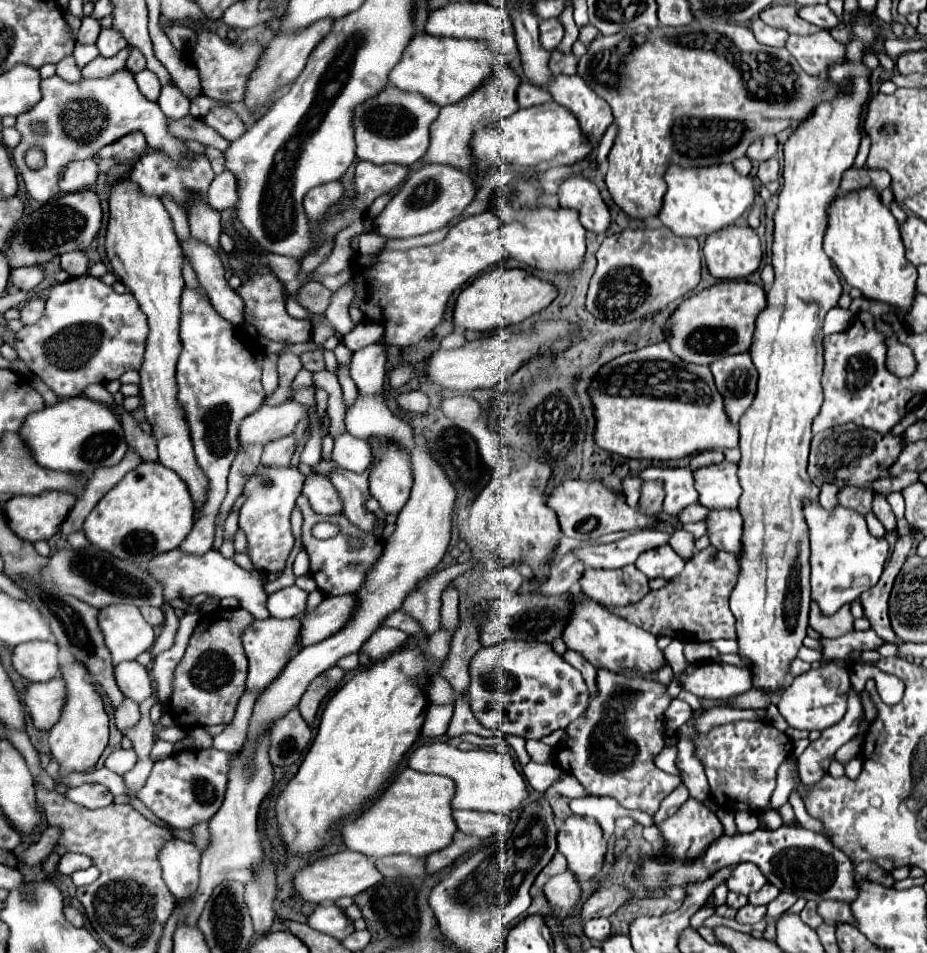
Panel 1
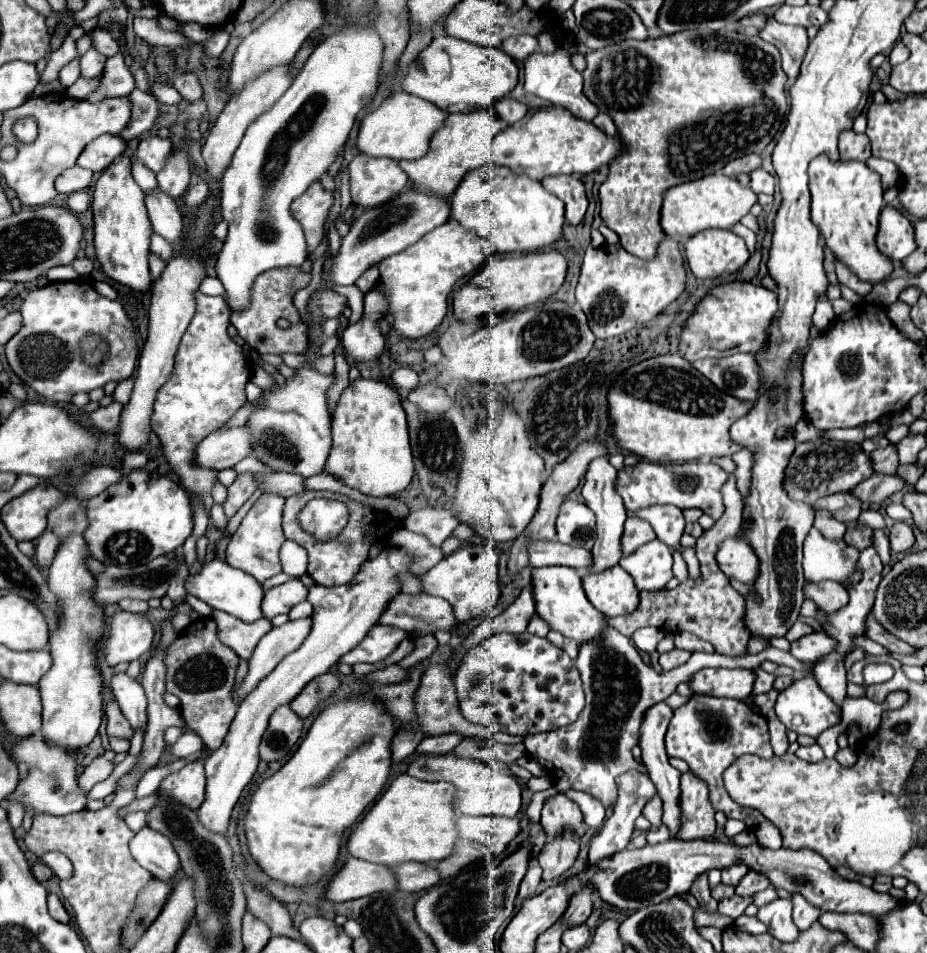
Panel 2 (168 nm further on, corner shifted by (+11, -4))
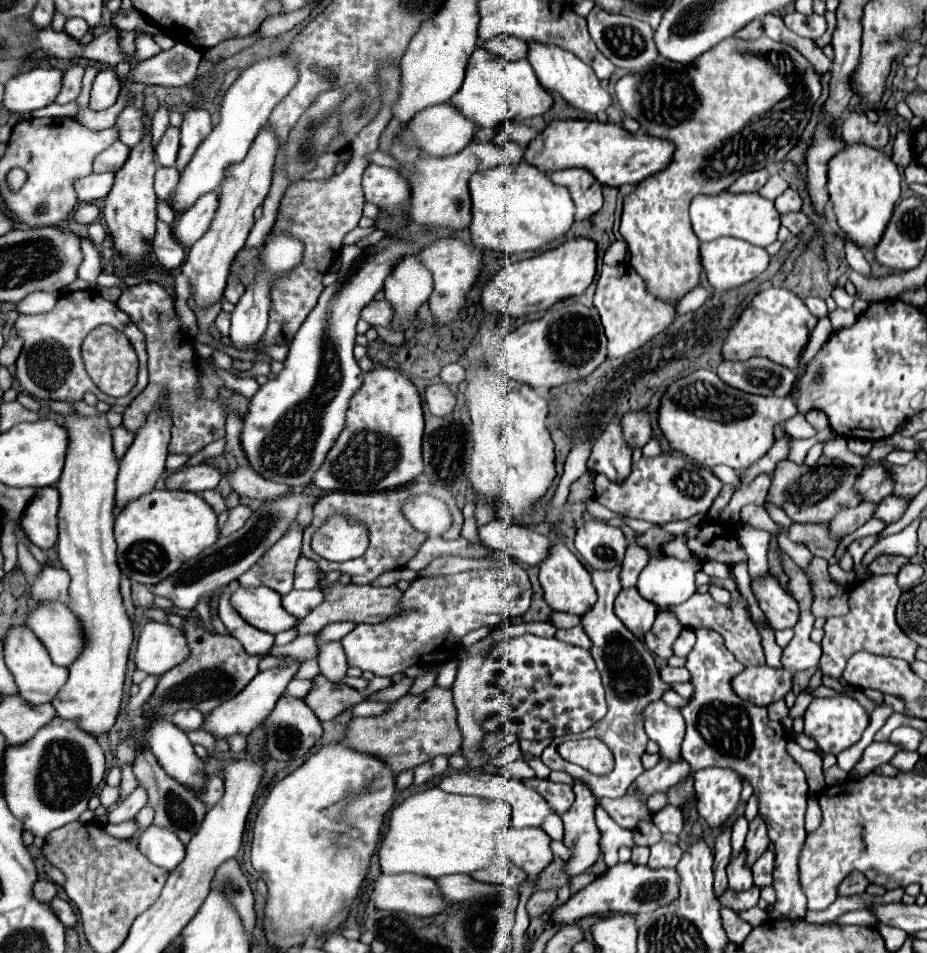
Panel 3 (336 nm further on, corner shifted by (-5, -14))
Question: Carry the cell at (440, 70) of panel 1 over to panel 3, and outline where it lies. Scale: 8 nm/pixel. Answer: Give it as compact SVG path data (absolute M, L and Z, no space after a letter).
M478 46L476 52L472 52L472 60L468 60L468 72L460 92L448 102L460 108L460 112L478 128L494 128L502 122L544 114L552 106L552 96L540 86L528 60L500 60L500 56L492 56L492 52L484 52L484 48Z

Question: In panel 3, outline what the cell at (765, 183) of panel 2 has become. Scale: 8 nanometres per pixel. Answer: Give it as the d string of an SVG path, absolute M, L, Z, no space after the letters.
M784 190L784 194L780 194L776 200L776 210L778 212L792 212L792 210L800 210L802 206L802 198L798 196L798 192L794 190Z

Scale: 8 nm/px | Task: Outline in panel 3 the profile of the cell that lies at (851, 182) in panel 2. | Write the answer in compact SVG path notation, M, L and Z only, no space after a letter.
M862 144L846 146L828 164L828 194L834 206L838 226L844 230L846 238L860 246L874 250L880 242L880 232L888 226L892 218L892 208L900 200L900 170L890 160L888 154L868 148Z

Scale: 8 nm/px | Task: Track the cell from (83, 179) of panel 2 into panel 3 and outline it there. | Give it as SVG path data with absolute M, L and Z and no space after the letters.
M106 172L106 174L90 174L86 178L76 180L74 188L76 188L78 200L82 204L86 204L86 202L94 202L98 198L108 196L108 192L112 188L112 182L114 182L114 174L110 174L110 172Z

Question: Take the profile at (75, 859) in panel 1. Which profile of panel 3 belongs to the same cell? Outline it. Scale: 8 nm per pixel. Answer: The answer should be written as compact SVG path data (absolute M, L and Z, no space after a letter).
M38 880L34 884L34 896L40 902L52 902L56 898L56 884L50 880Z

